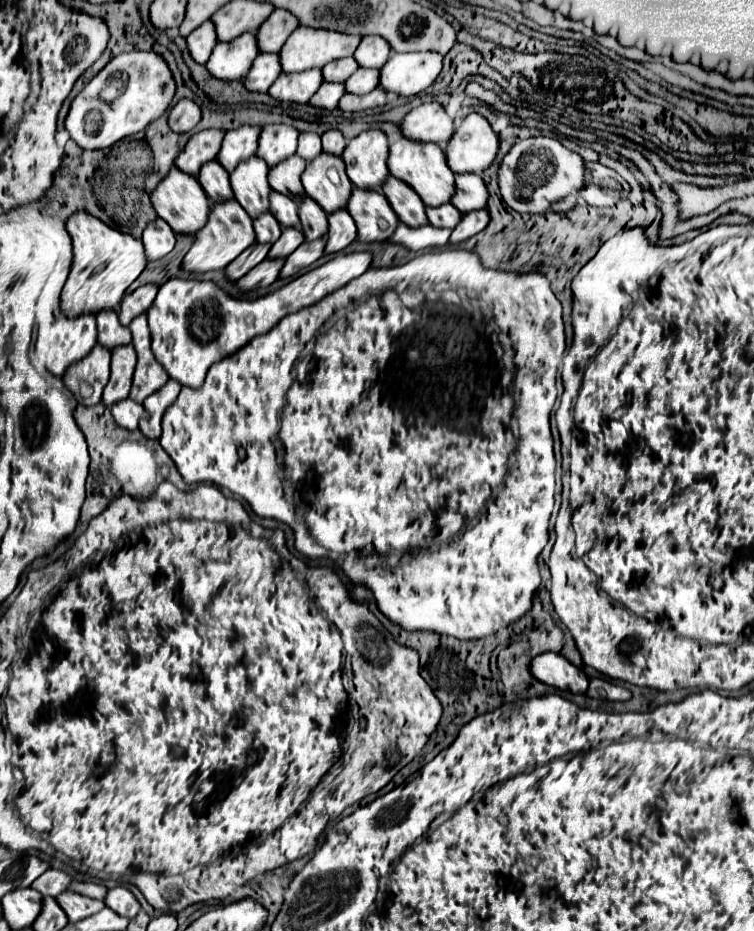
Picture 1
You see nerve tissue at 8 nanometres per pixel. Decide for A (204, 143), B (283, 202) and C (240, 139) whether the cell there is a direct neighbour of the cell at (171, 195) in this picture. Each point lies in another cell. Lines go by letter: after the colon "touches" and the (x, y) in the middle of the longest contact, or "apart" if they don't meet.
A: touches (184, 172)
B: apart
C: apart

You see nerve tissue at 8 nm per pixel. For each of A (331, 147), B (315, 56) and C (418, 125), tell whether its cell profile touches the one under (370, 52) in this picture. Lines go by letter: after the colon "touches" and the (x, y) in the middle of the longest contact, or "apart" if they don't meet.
A: apart
B: touches (357, 47)
C: apart

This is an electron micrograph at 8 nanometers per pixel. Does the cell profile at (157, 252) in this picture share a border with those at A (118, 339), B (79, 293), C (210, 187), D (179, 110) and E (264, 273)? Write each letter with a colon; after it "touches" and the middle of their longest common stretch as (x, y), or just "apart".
A: apart
B: touches (144, 250)
C: apart
D: apart
E: apart

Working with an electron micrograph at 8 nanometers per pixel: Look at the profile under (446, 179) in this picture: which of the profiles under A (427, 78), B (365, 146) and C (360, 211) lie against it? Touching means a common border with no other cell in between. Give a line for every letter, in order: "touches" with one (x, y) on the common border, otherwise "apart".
A: apart
B: touches (386, 159)
C: apart

